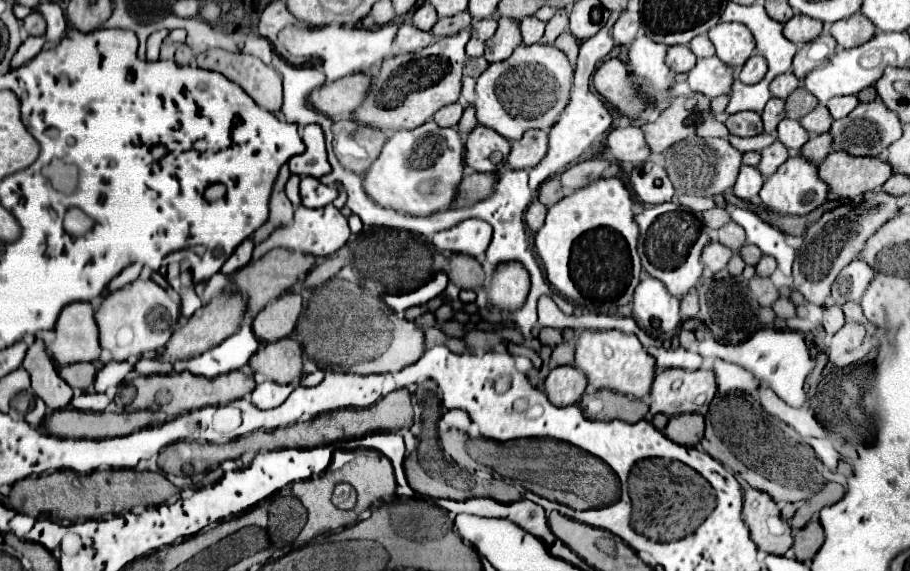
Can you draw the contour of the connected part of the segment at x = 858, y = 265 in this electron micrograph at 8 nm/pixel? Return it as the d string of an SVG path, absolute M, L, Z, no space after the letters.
M861 259L849 263L835 279L833 285L833 299L835 303L841 307L847 301L855 301L859 303L867 285L873 279L873 269L869 269L869 265L865 265Z

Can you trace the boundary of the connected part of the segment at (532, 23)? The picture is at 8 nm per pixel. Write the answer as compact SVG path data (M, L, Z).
M523 17L519 21L519 29L521 29L523 45L533 45L533 43L539 43L543 39L545 23L539 21L537 17Z

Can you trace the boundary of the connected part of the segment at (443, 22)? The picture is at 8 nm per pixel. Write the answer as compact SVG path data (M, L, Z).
M468 11L461 12L453 17L447 17L447 19L439 19L437 25L433 27L433 35L435 35L435 37L455 35L455 33L459 33L461 29L469 27L470 23L471 17Z

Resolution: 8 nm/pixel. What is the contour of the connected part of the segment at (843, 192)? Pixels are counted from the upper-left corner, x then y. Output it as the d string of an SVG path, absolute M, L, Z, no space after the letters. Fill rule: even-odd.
M831 151L819 163L817 173L839 199L855 199L861 193L881 187L891 177L885 161L875 157L849 157L837 151Z

